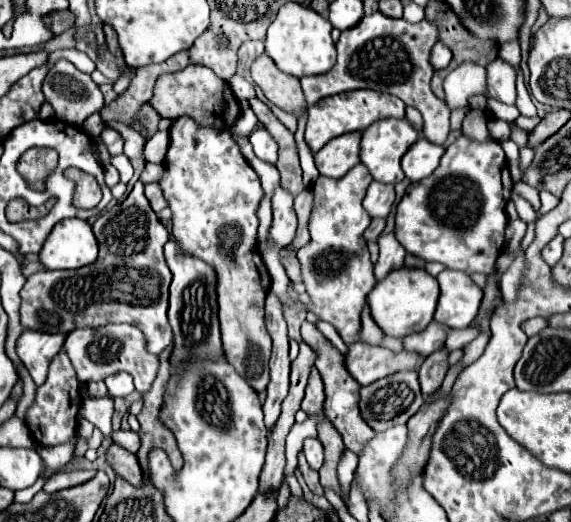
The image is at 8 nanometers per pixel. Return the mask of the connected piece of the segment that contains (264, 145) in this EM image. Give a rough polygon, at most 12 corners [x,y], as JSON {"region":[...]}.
{"region":[[266,129],[250,135],[256,157],[276,163],[278,145]]}

